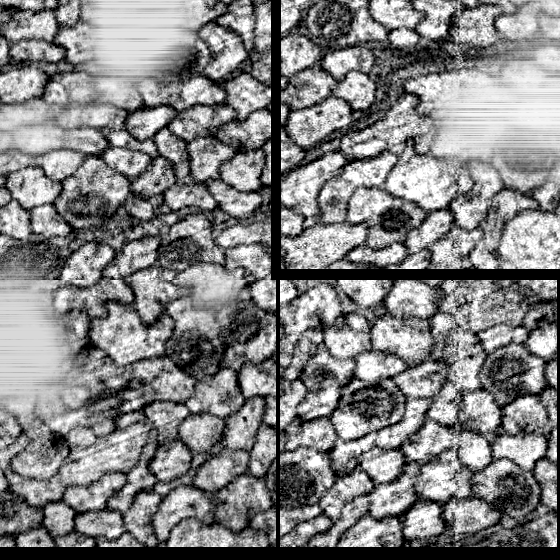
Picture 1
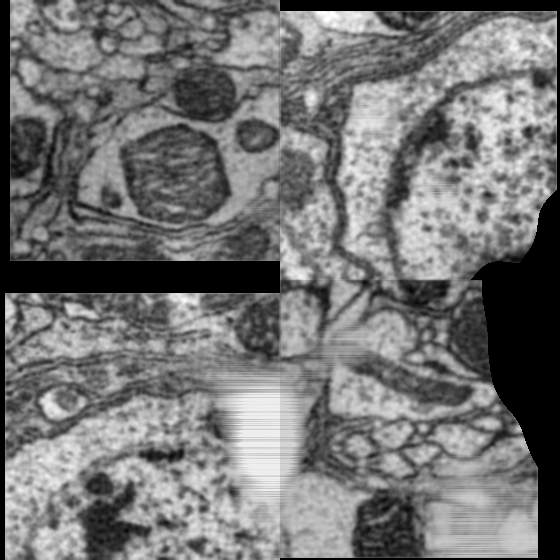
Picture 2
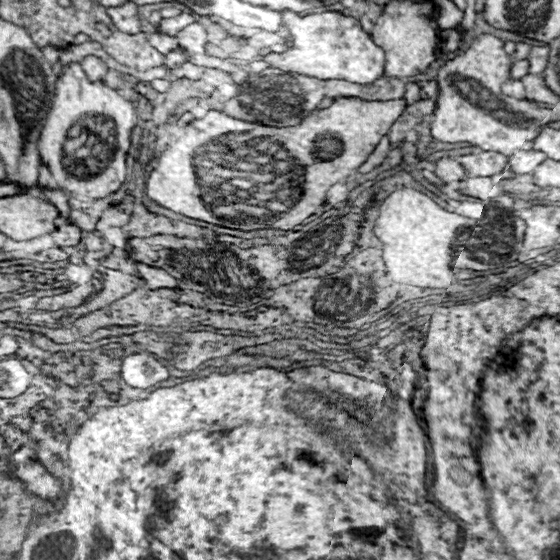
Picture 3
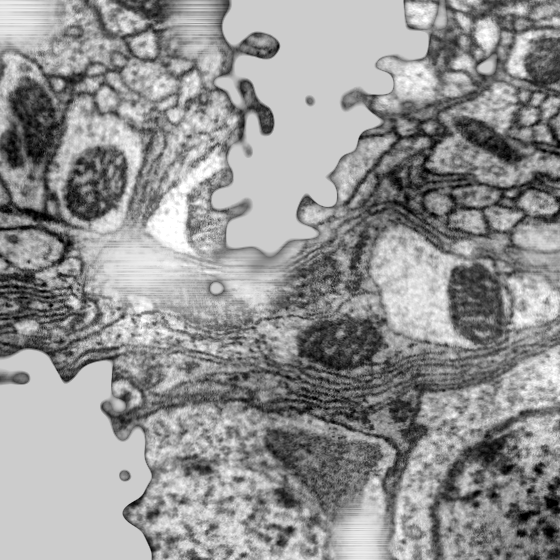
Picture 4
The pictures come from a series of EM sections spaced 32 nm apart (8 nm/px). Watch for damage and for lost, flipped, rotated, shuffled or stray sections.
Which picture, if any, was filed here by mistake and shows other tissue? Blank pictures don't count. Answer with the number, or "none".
1

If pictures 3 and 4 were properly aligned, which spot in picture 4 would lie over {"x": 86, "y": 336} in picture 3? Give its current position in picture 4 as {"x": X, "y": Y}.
{"x": 72, "y": 364}

